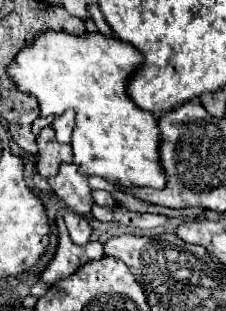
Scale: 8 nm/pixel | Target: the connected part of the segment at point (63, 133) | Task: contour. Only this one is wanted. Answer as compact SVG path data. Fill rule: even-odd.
M72 109L55 118L52 127L55 130L56 140L63 144L70 144L75 125L75 112Z

